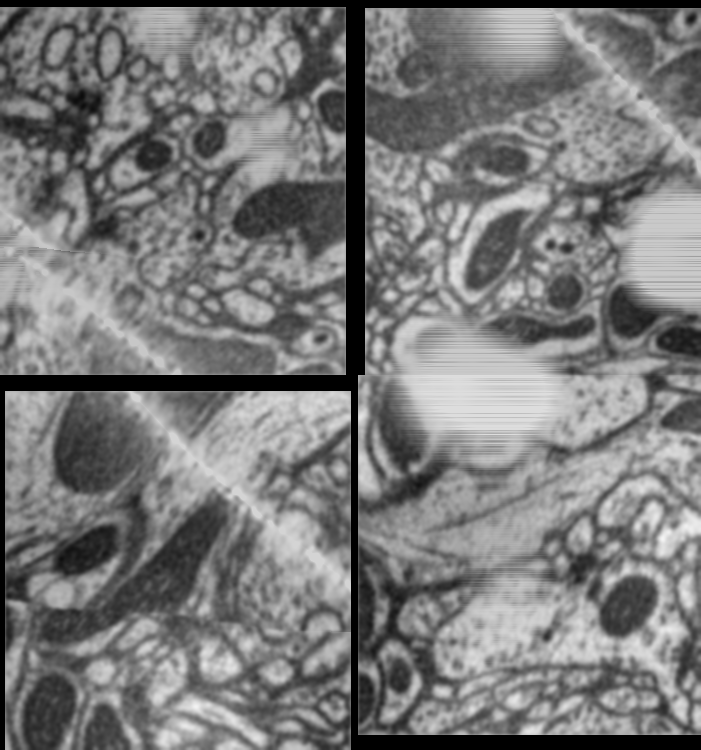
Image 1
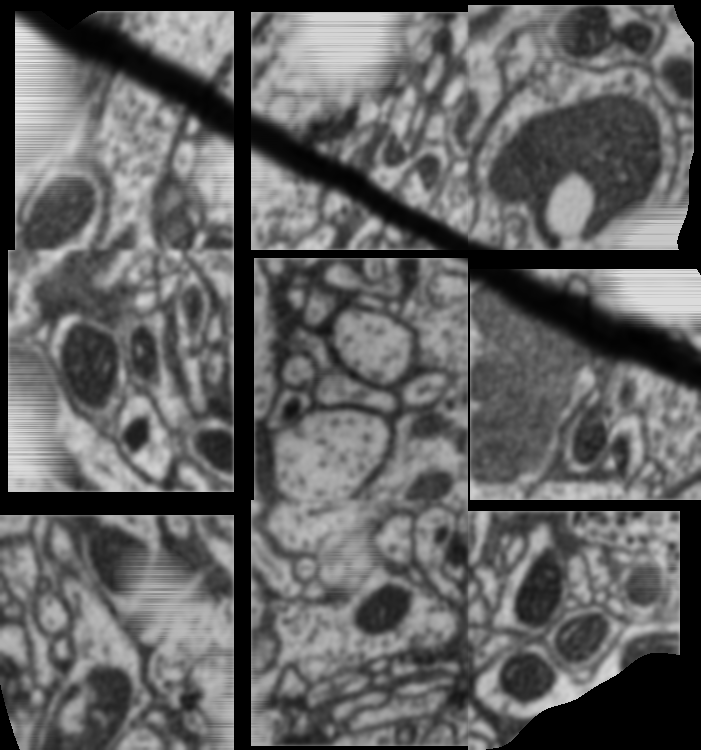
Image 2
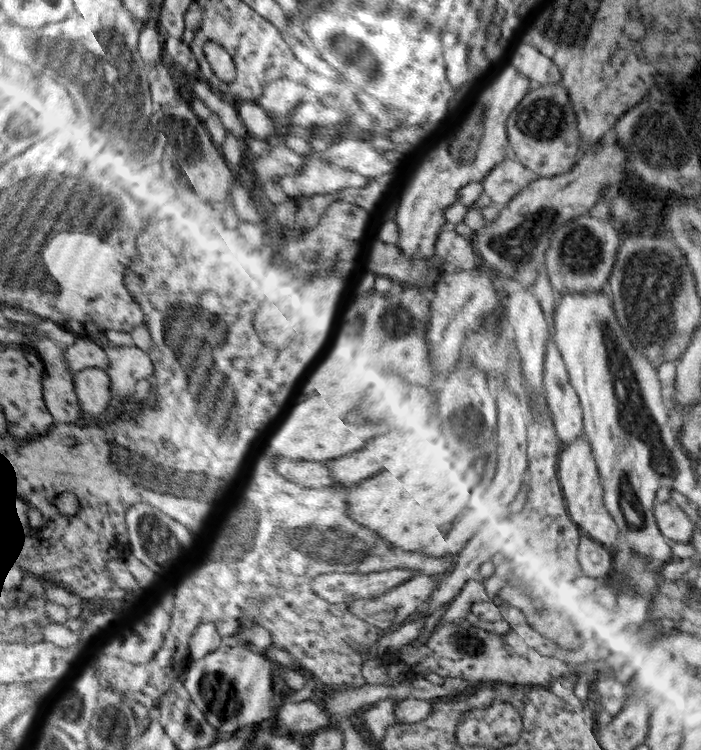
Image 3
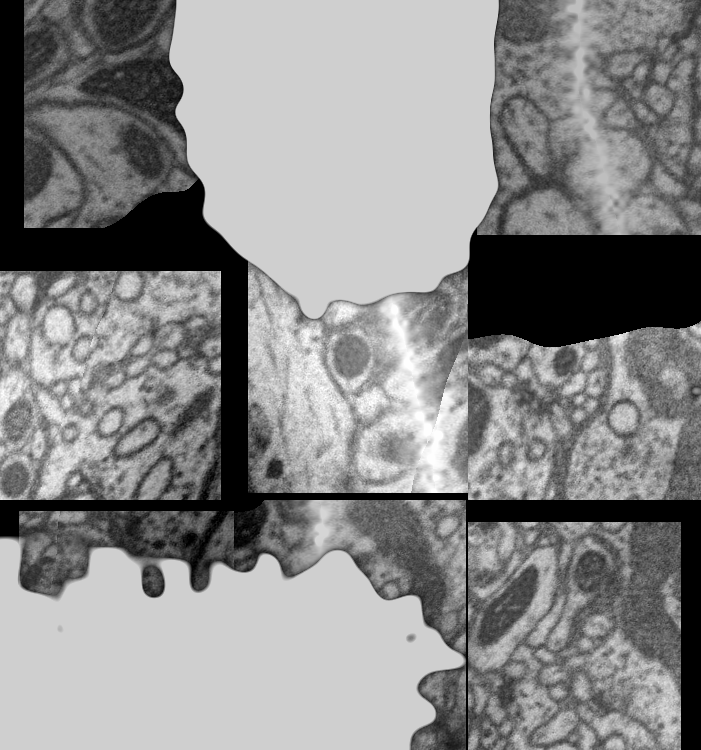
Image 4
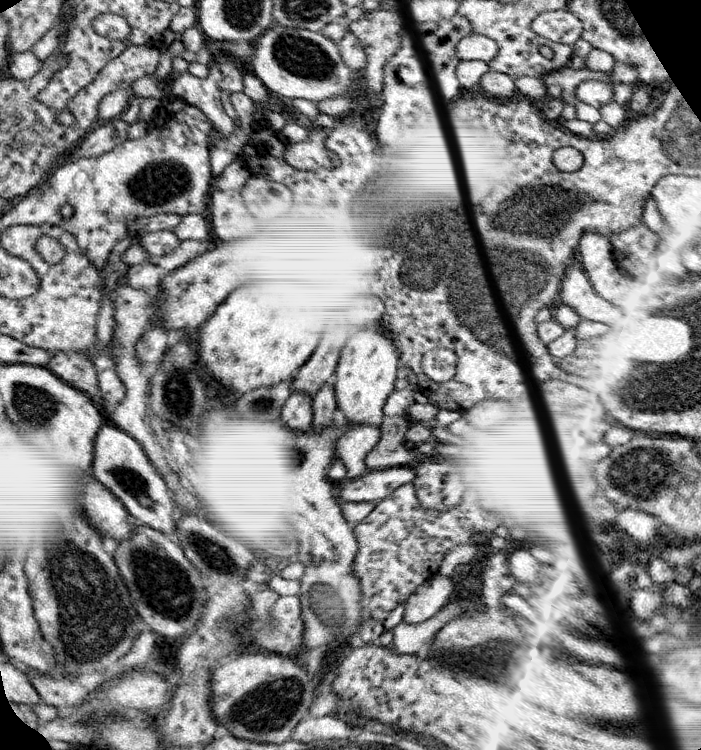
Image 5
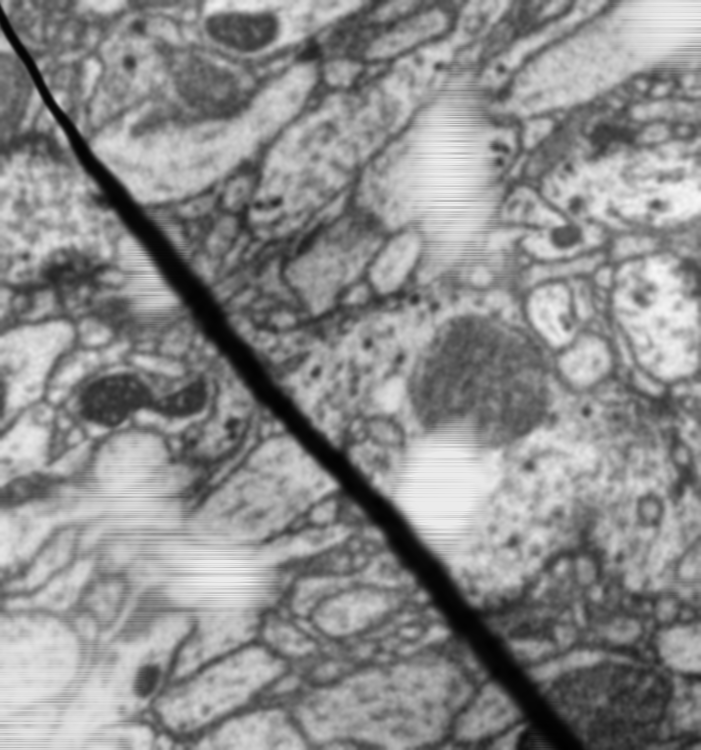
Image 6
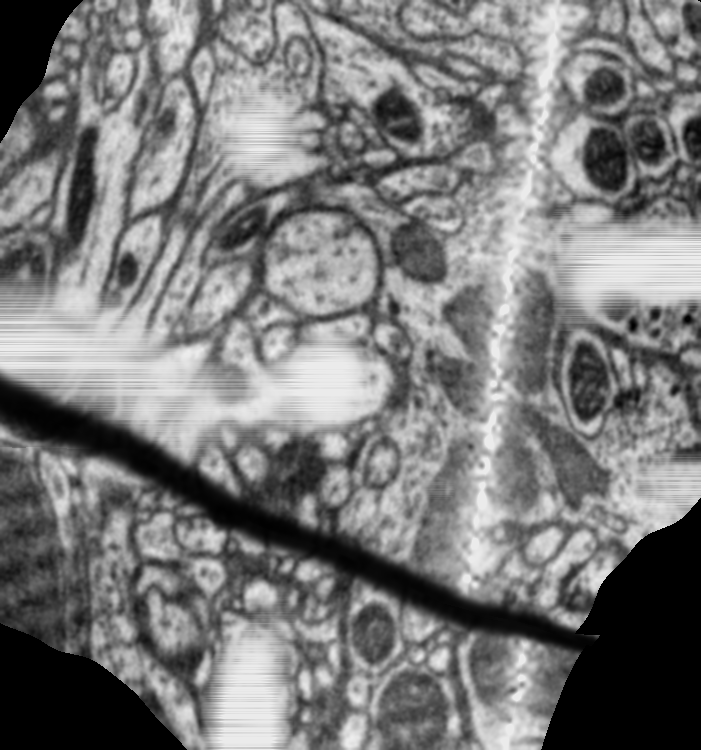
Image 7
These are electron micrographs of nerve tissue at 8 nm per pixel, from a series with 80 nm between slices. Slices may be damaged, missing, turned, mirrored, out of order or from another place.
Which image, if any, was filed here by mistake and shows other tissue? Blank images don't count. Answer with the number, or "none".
6

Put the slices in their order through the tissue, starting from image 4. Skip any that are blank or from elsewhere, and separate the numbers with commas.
4, 1, 2, 5, 7, 3

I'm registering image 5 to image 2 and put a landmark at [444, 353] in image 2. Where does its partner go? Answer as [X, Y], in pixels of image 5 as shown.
[396, 324]

